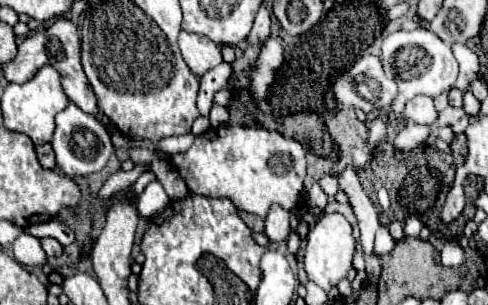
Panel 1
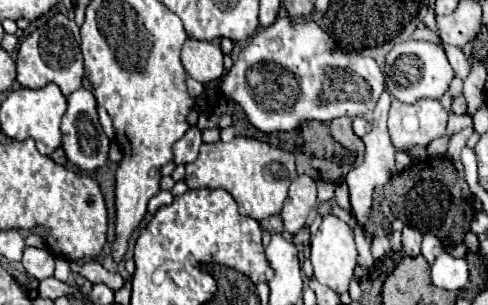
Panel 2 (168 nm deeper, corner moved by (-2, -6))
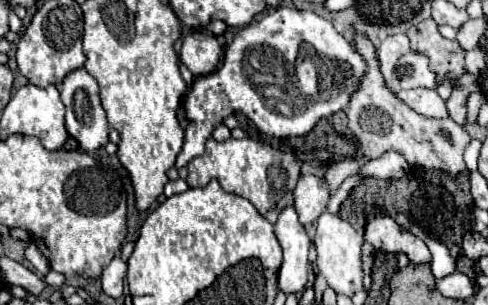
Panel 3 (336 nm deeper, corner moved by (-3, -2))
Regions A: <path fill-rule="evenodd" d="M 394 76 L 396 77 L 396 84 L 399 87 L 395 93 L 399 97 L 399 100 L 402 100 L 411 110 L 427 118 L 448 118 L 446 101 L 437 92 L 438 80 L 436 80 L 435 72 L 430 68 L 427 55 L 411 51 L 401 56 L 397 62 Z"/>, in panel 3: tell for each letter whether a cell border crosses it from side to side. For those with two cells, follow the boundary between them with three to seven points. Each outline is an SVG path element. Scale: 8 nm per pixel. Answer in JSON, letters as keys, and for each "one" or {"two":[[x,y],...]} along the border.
{"A":{"two":[[399,88],[428,87],[436,89]]}}

